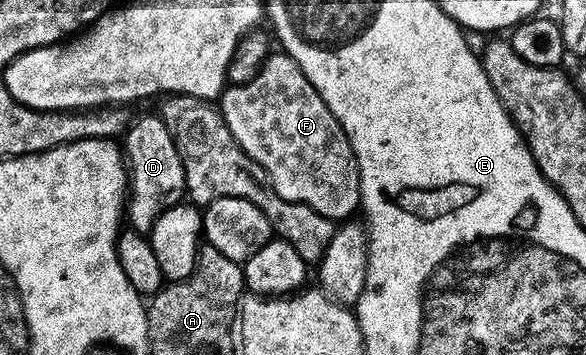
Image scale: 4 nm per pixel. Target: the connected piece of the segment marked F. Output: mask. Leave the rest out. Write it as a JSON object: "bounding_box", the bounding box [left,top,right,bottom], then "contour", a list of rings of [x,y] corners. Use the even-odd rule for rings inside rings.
{"bounding_box":[218,51,361,223],"contour":[[[276,51],[271,54],[261,66],[260,70],[254,79],[250,80],[245,85],[233,85],[225,88],[222,96],[219,98],[218,106],[219,116],[222,118],[224,126],[228,128],[230,135],[234,137],[237,144],[240,145],[242,152],[247,155],[249,162],[253,166],[261,165],[264,168],[263,176],[266,178],[267,184],[270,186],[273,193],[277,193],[284,201],[289,201],[295,205],[305,205],[314,211],[318,211],[318,215],[322,215],[326,219],[337,223],[347,222],[349,219],[361,212],[360,204],[360,168],[356,162],[356,156],[352,154],[352,146],[348,143],[348,138],[344,136],[340,124],[336,122],[336,117],[326,107],[326,103],[322,99],[322,95],[312,86],[310,79],[306,79],[306,75],[298,63],[294,63],[294,59],[290,59],[287,53]]]}

